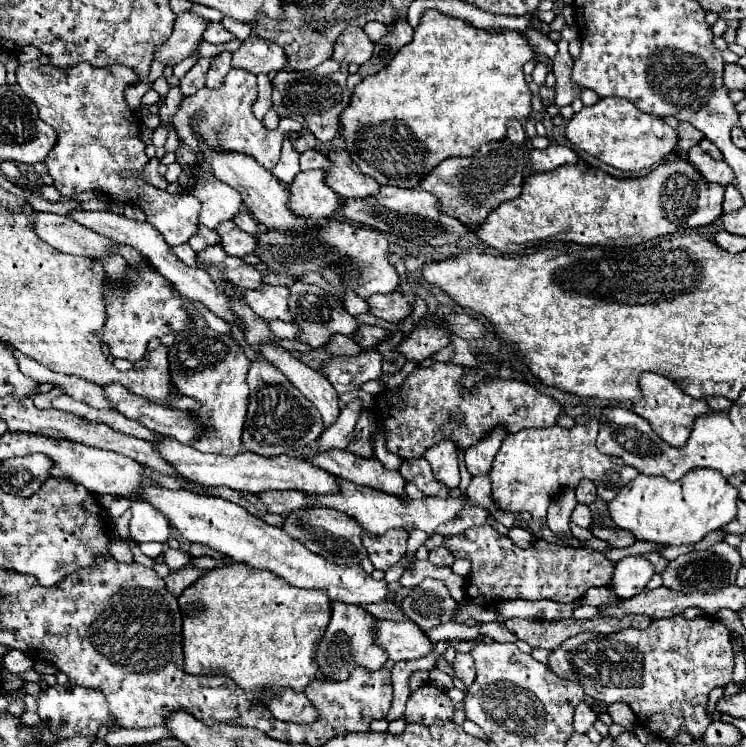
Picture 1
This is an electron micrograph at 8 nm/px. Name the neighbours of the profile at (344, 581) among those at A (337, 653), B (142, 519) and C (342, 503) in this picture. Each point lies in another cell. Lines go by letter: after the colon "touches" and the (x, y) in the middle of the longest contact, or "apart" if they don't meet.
A: touches (348, 603)
B: touches (159, 511)
C: apart

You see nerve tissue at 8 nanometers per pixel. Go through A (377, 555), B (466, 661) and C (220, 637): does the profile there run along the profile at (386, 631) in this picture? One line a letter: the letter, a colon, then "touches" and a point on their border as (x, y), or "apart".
A: apart
B: apart
C: apart

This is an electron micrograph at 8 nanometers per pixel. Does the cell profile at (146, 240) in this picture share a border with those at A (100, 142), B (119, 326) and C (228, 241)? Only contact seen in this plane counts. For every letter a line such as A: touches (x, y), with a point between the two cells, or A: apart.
A: touches (159, 233)
B: touches (165, 279)
C: apart

